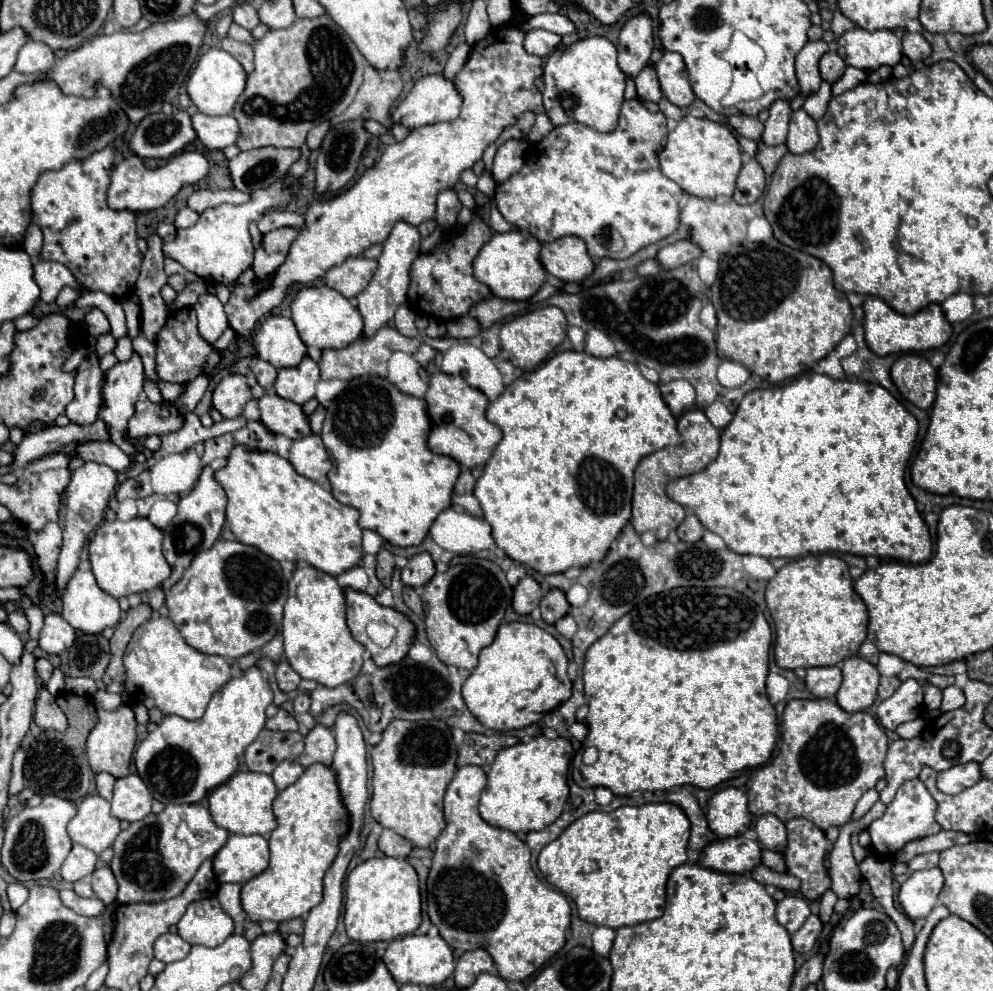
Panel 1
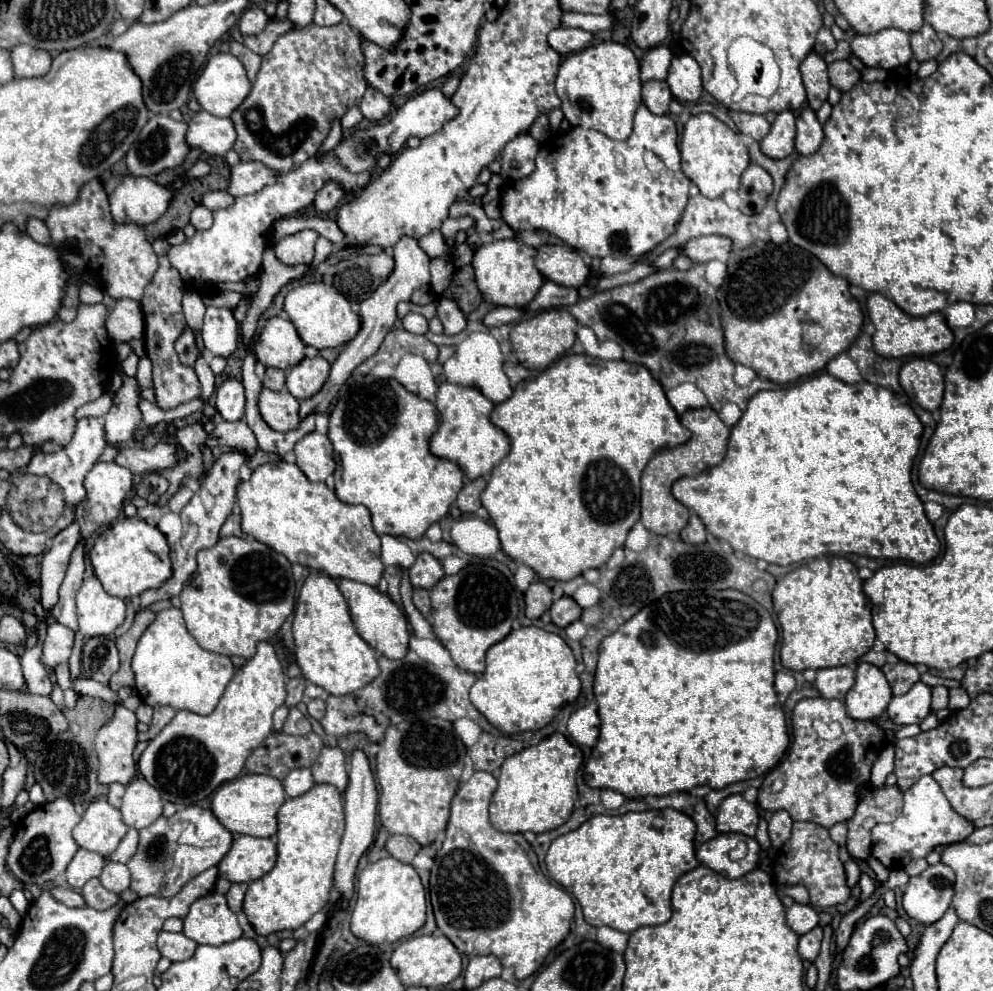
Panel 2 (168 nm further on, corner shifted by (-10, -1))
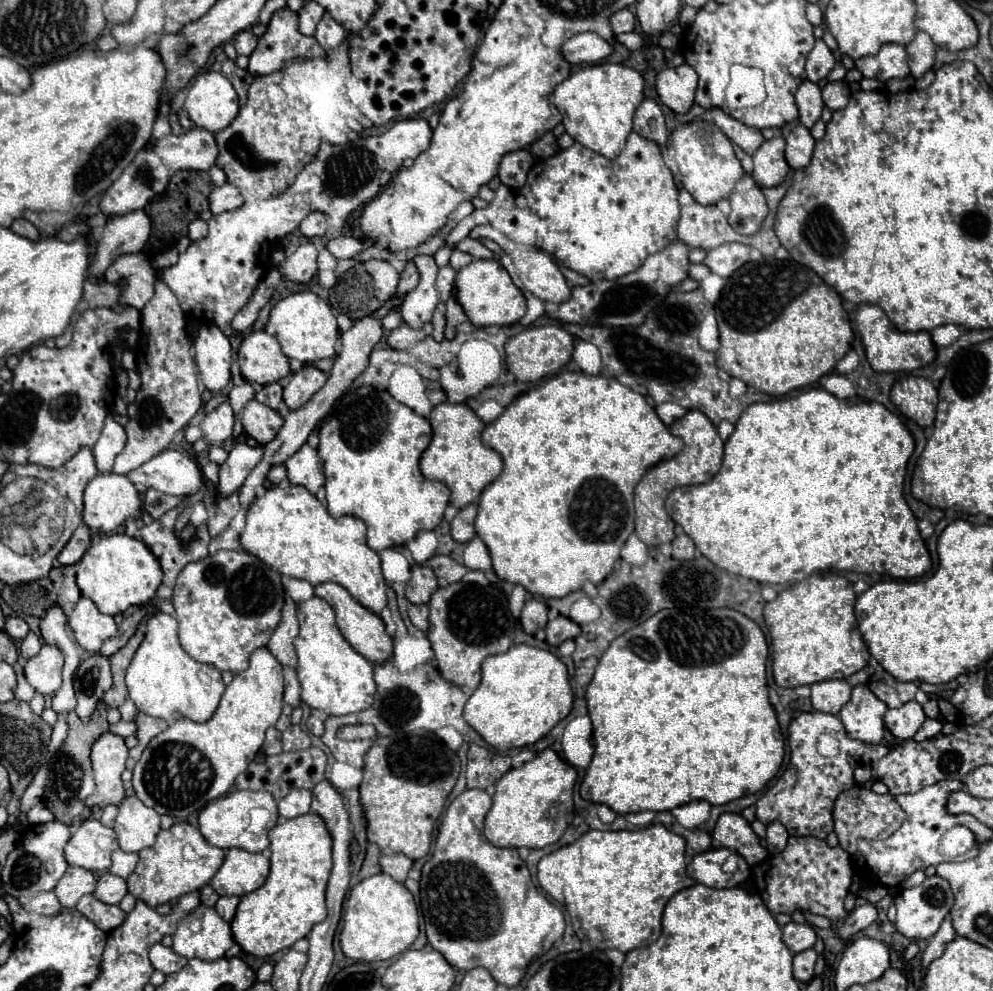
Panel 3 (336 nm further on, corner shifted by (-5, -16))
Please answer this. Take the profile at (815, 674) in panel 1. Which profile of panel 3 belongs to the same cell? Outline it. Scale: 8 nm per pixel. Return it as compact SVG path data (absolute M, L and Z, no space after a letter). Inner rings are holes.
M822 680L810 686L812 688L812 706L818 712L838 714L840 708L850 700L852 686L846 680Z

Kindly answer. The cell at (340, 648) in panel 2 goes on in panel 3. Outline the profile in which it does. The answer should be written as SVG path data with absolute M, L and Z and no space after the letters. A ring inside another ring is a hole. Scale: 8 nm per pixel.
M310 598L298 606L300 634L294 640L298 654L298 680L302 686L302 700L328 716L346 716L362 712L372 706L376 684L372 662L360 656L340 634L334 610L322 598Z

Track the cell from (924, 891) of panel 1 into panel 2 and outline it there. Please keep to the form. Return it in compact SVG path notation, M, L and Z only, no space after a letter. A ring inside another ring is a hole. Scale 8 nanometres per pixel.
M939 863L929 865L921 875L915 875L907 883L903 895L903 909L919 923L935 923L951 905L955 873L951 867Z

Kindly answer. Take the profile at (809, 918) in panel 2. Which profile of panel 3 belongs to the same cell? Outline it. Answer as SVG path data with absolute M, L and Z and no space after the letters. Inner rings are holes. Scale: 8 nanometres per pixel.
M790 922L782 928L782 940L784 944L794 952L802 952L802 950L808 950L808 948L814 948L816 944L816 932L810 924L796 924L796 922Z

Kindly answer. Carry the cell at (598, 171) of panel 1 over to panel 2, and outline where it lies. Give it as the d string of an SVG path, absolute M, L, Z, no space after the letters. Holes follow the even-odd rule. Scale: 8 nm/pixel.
M643 103L635 113L633 133L625 141L611 141L595 129L575 126L555 145L551 139L541 145L535 171L529 177L507 185L500 198L503 221L515 231L549 231L569 247L591 257L641 257L675 233L689 201L691 181L681 171L677 127L669 115L655 115Z

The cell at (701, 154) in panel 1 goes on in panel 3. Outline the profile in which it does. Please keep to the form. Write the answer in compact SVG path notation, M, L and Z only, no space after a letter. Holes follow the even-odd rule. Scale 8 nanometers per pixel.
M696 120L692 124L682 124L672 130L672 148L676 152L676 162L682 174L682 186L700 204L716 204L726 198L734 184L742 178L744 170L734 154L734 146L728 136L714 124L706 120Z

